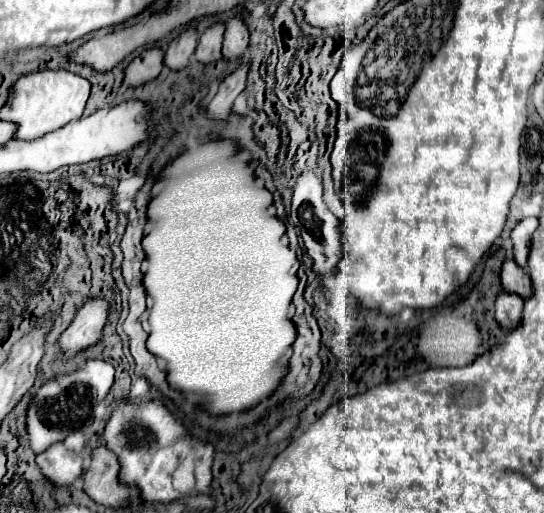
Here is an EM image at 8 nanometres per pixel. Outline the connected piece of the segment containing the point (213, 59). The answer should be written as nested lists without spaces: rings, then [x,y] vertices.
[[[224,24],[210,26],[198,40],[196,60],[202,64],[216,64],[222,60],[222,40],[224,40]]]

